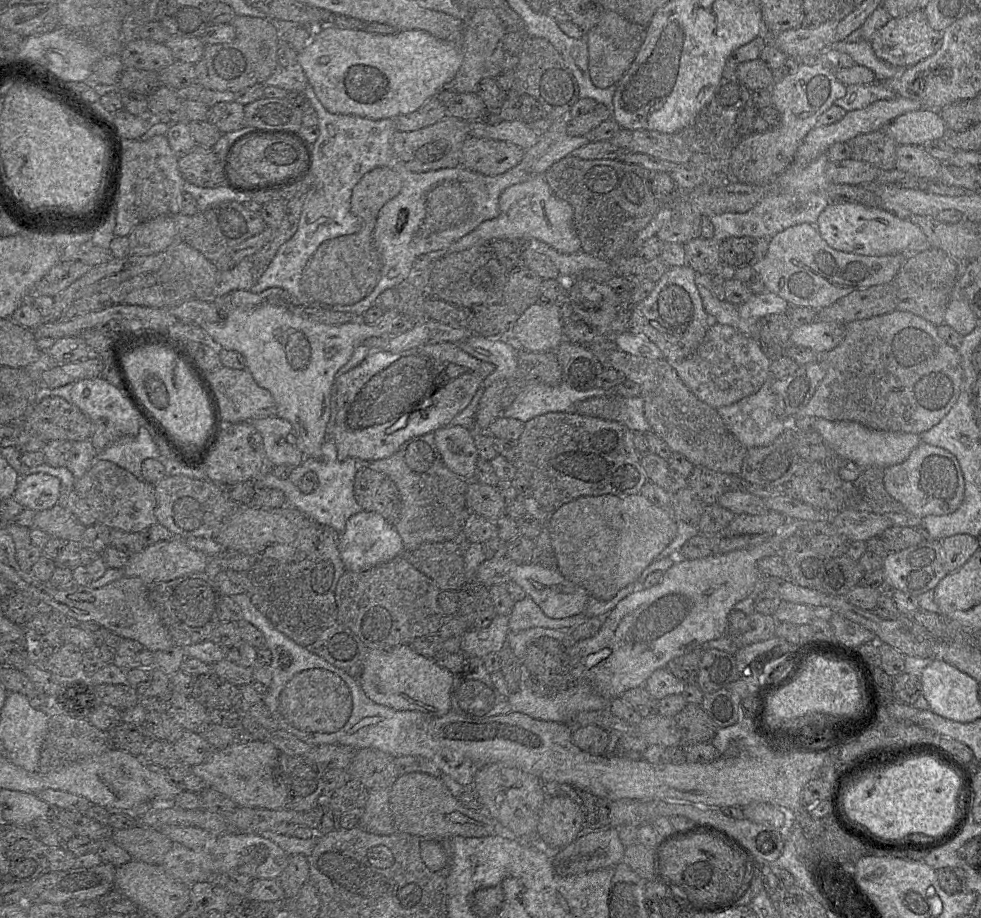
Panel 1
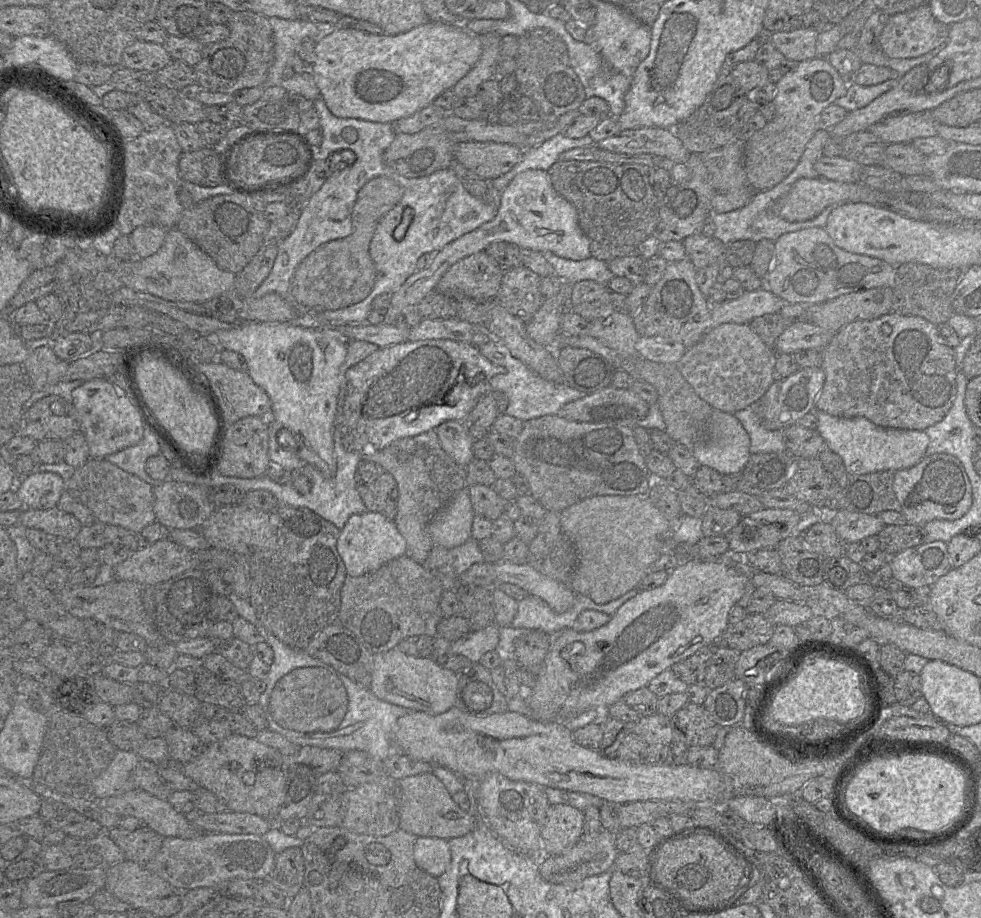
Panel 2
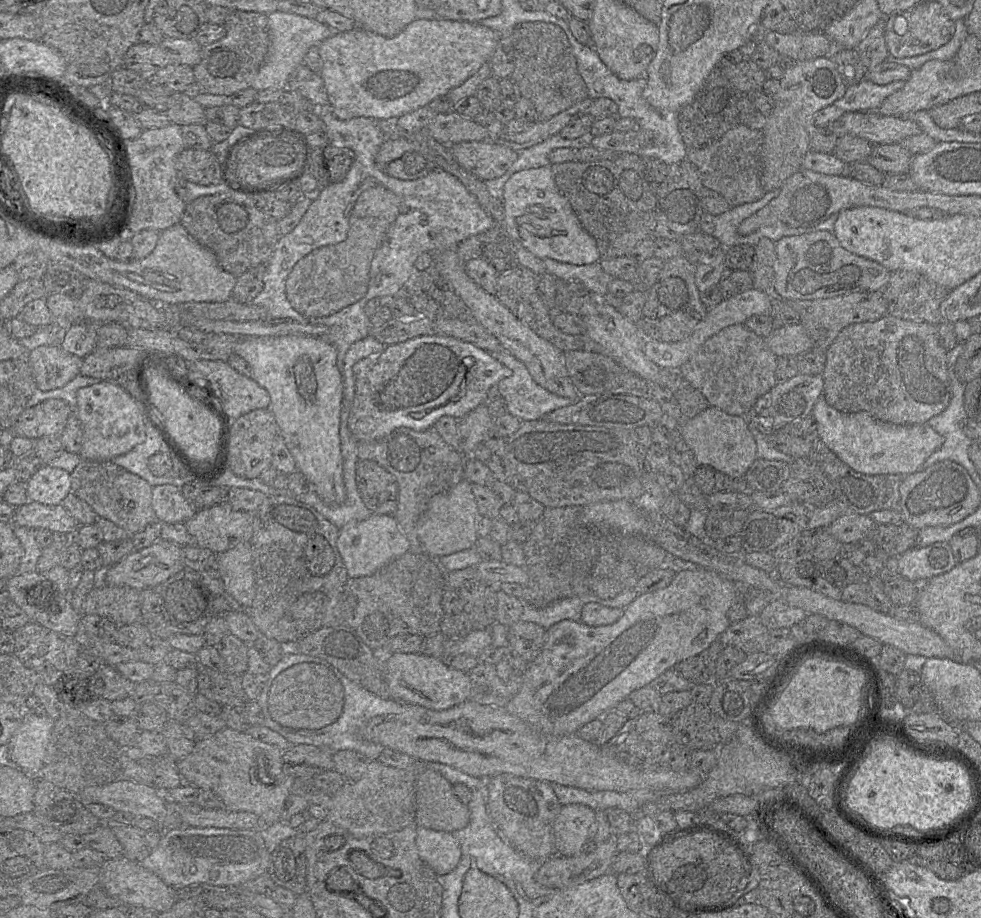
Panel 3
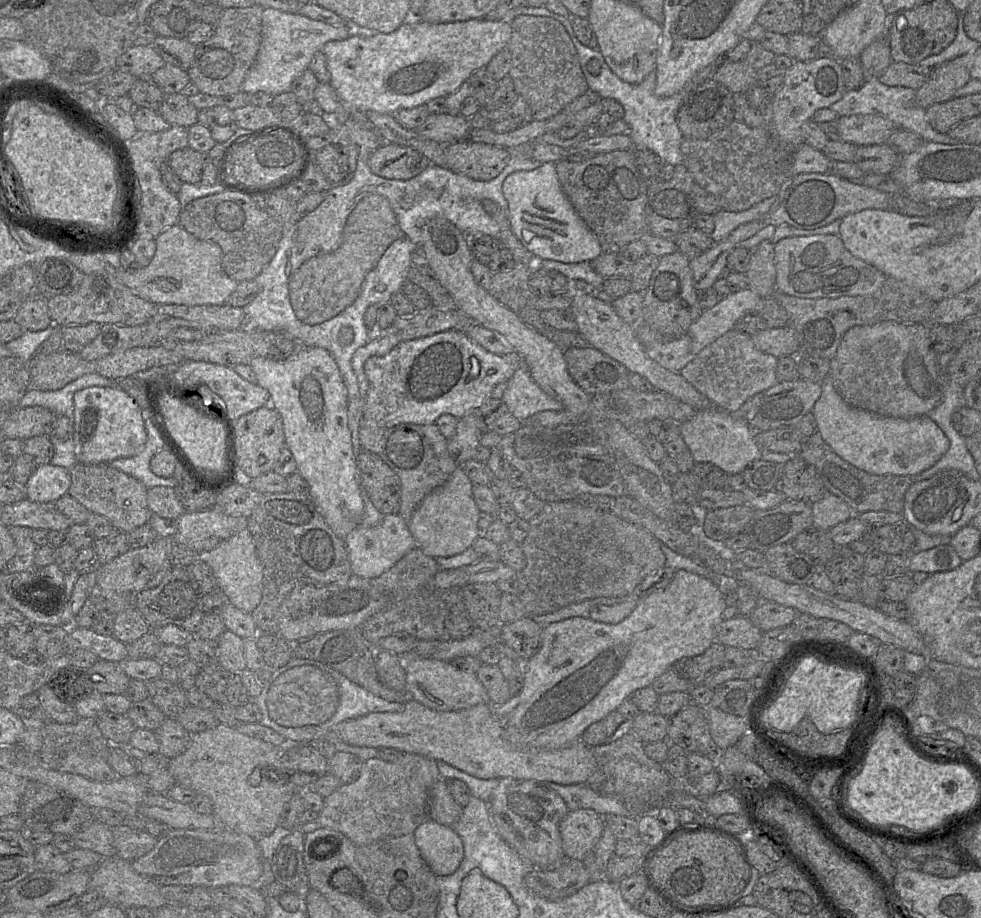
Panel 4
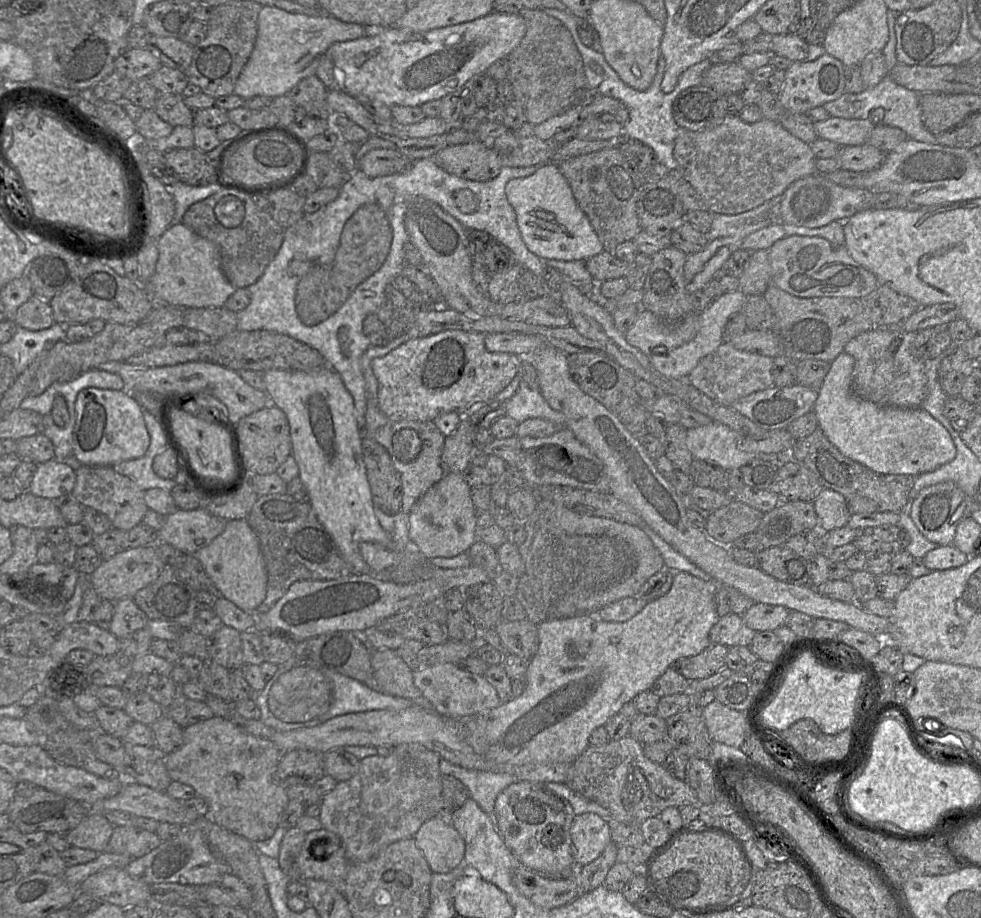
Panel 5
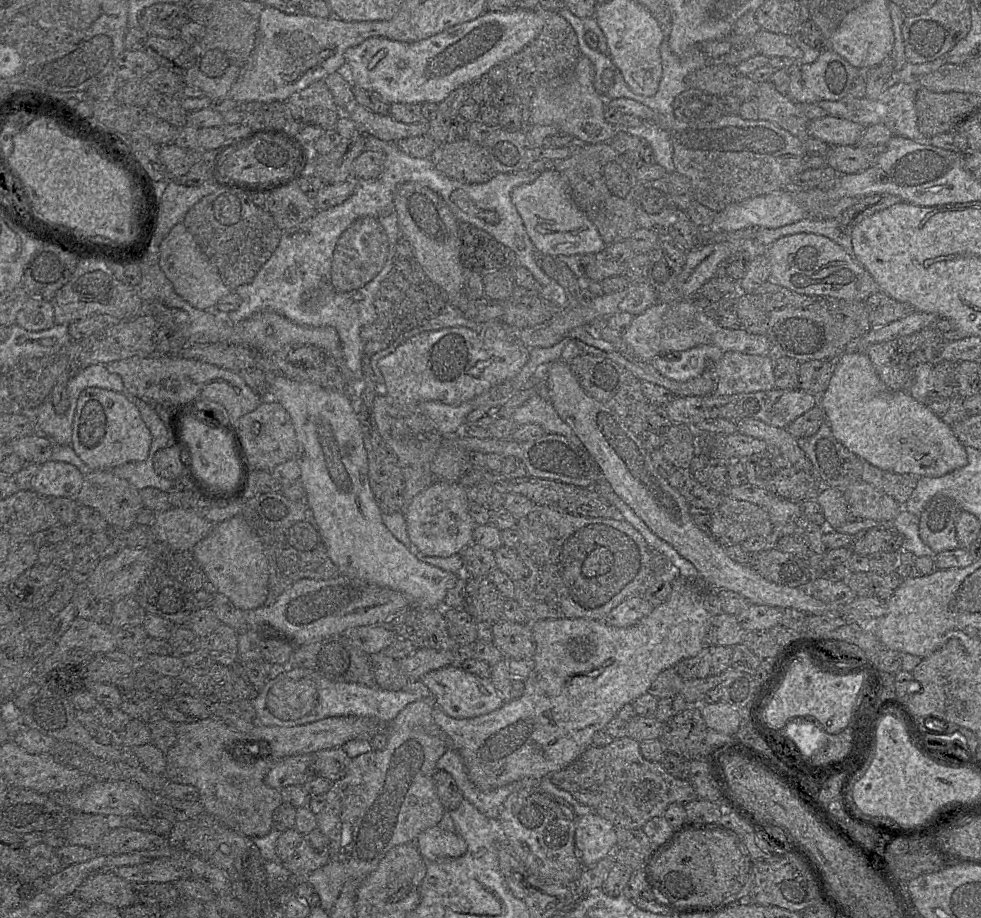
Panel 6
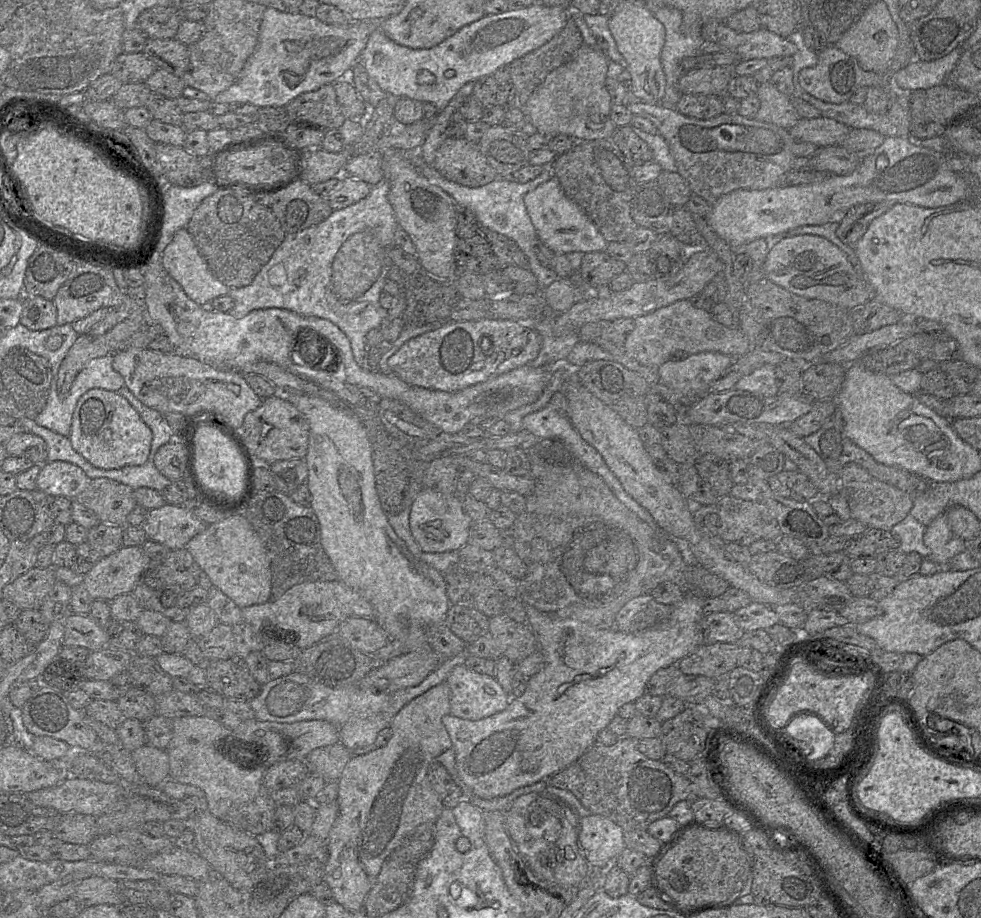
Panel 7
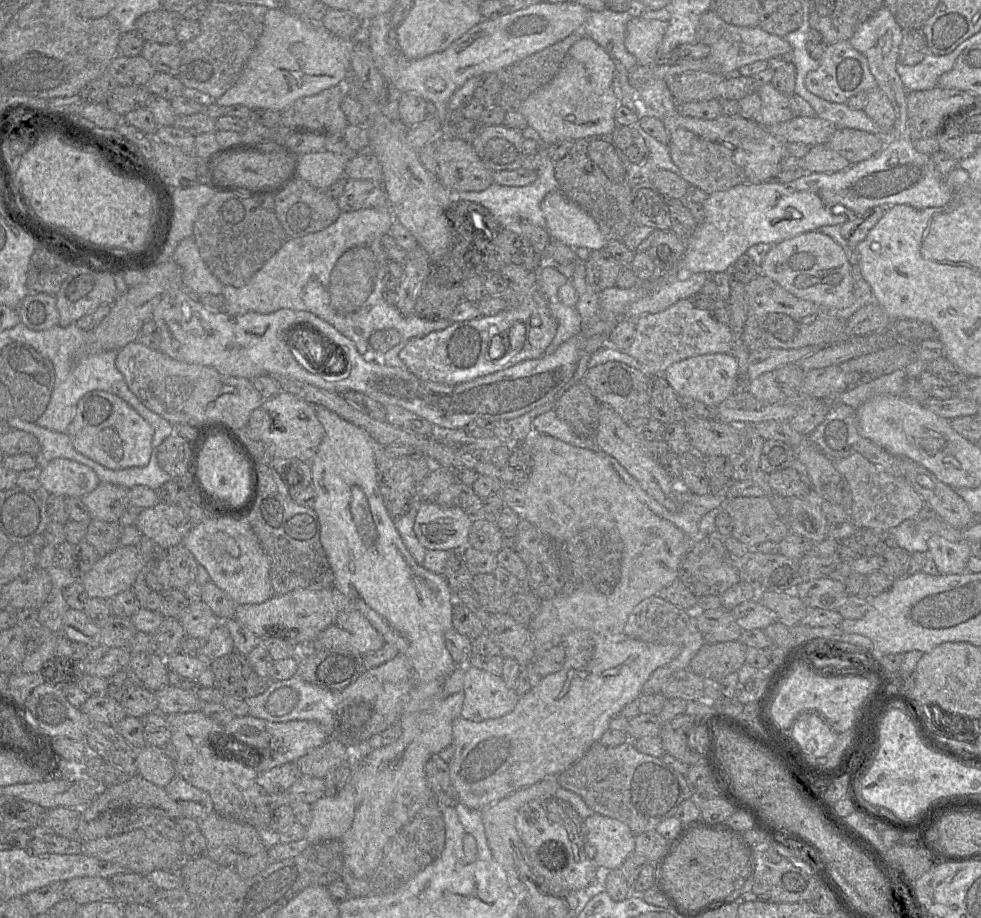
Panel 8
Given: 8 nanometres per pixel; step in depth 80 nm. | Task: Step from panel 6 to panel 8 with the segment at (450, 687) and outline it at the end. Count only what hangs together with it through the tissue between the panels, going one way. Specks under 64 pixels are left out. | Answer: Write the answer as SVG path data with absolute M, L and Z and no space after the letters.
M468 663L465 667L466 669L463 677L464 701L461 710L462 718L473 722L481 722L504 716L515 708L519 696L514 690L506 686L500 676L468 665Z

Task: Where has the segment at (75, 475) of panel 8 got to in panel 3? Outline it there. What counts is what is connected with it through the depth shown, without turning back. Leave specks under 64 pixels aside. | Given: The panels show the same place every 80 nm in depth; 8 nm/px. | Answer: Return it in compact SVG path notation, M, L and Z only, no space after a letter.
M40 465L25 485L27 500L44 505L59 505L70 493L70 474L60 468Z

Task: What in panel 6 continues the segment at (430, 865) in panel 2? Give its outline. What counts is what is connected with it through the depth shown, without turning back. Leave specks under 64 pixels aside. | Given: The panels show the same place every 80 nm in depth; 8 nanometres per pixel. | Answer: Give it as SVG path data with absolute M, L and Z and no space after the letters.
M434 826L423 831L416 839L416 846L426 861L458 858L467 850L467 843L460 835L456 832L444 831L439 826Z

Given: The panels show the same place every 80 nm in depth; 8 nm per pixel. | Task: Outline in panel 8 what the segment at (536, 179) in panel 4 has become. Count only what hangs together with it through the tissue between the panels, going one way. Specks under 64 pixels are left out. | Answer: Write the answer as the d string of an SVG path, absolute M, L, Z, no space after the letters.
M560 190L546 195L541 207L553 239L573 249L605 249L608 240L594 218Z

